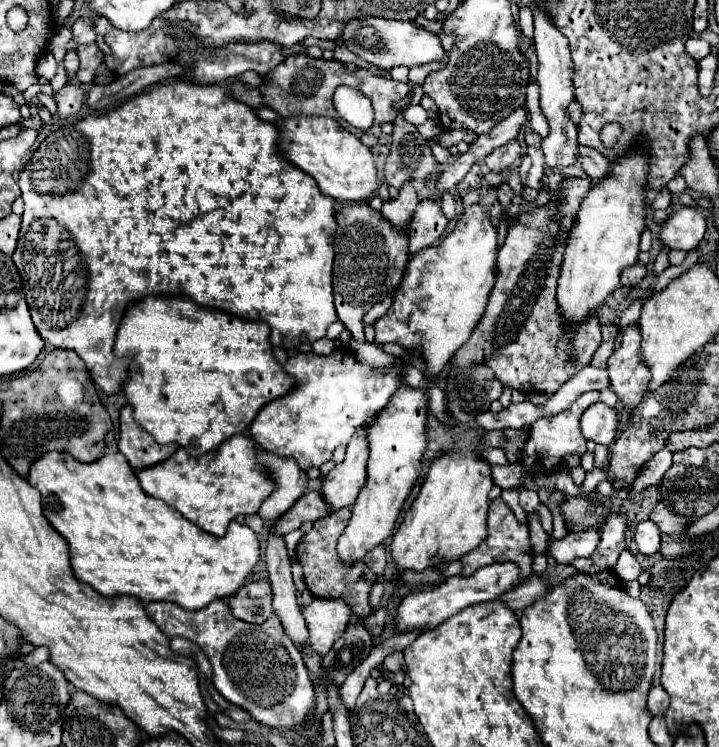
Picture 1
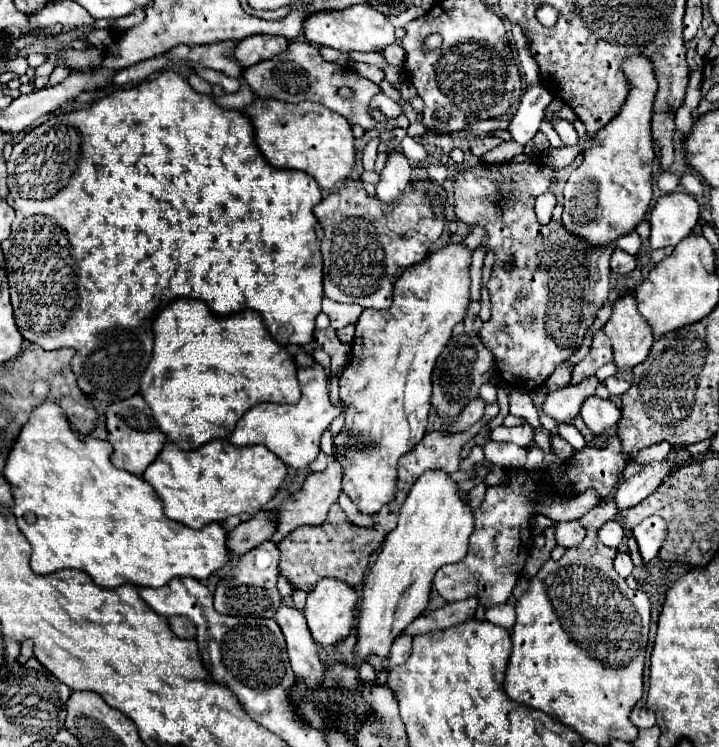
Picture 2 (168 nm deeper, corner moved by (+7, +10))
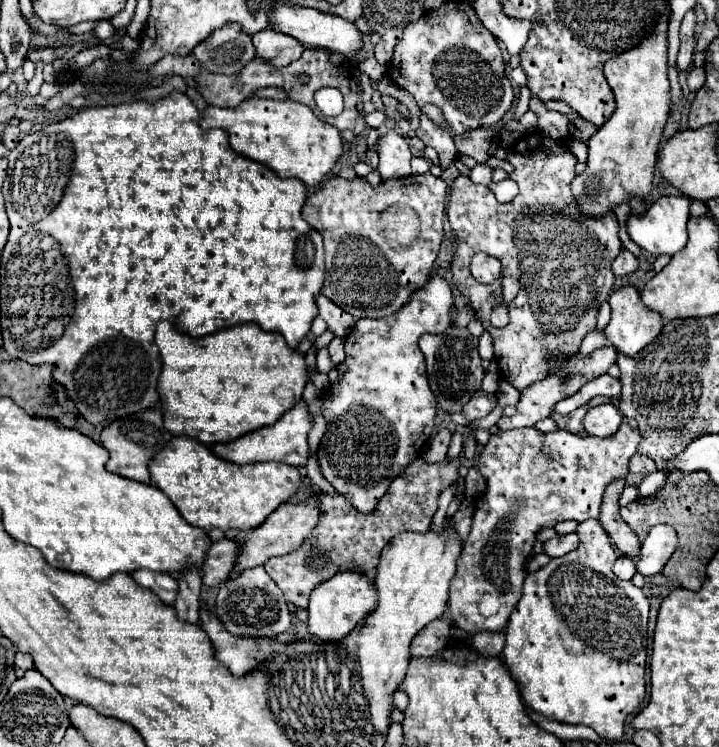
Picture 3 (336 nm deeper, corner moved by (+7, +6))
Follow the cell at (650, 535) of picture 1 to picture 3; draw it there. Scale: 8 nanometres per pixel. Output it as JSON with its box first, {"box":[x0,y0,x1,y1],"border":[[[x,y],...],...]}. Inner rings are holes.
{"box":[636,525,678,577],"border":[[[654,525],[642,543],[636,567],[644,577],[662,573],[664,565],[678,547],[676,531],[670,525]]]}

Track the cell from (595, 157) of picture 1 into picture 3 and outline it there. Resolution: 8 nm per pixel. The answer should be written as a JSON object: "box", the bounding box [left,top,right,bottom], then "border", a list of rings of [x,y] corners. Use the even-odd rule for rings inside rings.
{"box":[530,95,568,137],"border":[[[532,95],[530,99],[530,111],[536,113],[538,117],[538,131],[548,133],[552,137],[566,137],[568,135],[568,119],[564,115],[560,115],[558,111],[550,111],[544,107],[544,103]]]}

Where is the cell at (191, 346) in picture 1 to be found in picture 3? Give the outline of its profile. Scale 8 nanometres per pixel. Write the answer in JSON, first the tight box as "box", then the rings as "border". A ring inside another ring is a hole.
{"box":[156,321,308,445],"border":[[[160,321],[156,325],[156,345],[162,355],[158,393],[164,425],[172,435],[198,439],[202,445],[230,443],[246,433],[274,425],[302,399],[302,391],[308,383],[304,353],[288,347],[280,333],[266,333],[256,323],[240,323],[236,327],[194,339],[176,331],[170,321]]]}

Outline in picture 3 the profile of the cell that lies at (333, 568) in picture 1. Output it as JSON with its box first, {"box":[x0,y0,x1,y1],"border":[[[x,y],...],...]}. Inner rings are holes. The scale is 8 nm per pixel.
{"box":[264,457,460,609],"border":[[[418,457],[400,477],[396,477],[386,491],[386,495],[378,501],[372,513],[356,511],[350,501],[342,495],[318,495],[320,519],[306,541],[292,553],[282,557],[272,557],[264,563],[266,573],[274,579],[274,583],[282,589],[288,603],[294,603],[300,609],[308,607],[308,597],[316,585],[328,581],[340,571],[358,569],[364,573],[372,573],[378,567],[380,551],[388,541],[392,541],[402,531],[424,533],[430,527],[432,515],[438,507],[440,493],[456,483],[460,461],[452,463],[442,461],[438,465],[428,465]]]}

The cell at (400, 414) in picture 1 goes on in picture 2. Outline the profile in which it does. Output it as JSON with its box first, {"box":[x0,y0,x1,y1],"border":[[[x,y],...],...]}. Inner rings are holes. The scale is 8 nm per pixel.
{"box":[334,243,472,515],"border":[[[448,243],[442,249],[430,253],[422,263],[412,265],[410,269],[404,269],[404,273],[398,277],[398,281],[394,283],[394,297],[392,297],[392,305],[390,309],[364,309],[358,323],[356,323],[356,335],[352,341],[352,359],[348,363],[348,367],[344,369],[344,373],[340,375],[340,397],[342,401],[348,403],[346,409],[346,419],[350,419],[350,423],[344,423],[340,435],[334,439],[336,445],[336,457],[342,461],[344,465],[344,481],[342,481],[342,491],[352,499],[352,503],[360,509],[360,513],[366,515],[374,515],[378,513],[386,503],[394,501],[396,495],[396,477],[398,477],[398,459],[406,453],[410,453],[418,441],[422,441],[422,437],[426,435],[426,425],[428,425],[428,411],[430,411],[430,395],[432,395],[432,369],[436,365],[438,355],[442,353],[442,349],[446,347],[446,343],[450,341],[452,329],[462,323],[462,319],[466,317],[468,305],[470,305],[470,259],[472,259],[472,251],[466,249],[462,243]]]}

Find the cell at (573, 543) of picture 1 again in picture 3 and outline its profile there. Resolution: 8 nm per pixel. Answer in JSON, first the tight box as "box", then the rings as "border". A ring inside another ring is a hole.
{"box":[544,533,578,557],"border":[[[570,533],[570,535],[556,535],[554,539],[548,539],[544,543],[544,553],[548,557],[562,557],[570,551],[574,551],[578,547],[578,535]]]}

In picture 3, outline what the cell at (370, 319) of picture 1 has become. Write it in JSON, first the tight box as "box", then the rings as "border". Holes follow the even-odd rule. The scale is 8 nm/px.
{"box":[316,295,354,337],"border":[[[318,295],[316,297],[316,303],[318,303],[318,311],[320,311],[320,317],[328,323],[328,329],[338,335],[338,337],[346,337],[352,329],[354,329],[354,317],[350,317],[346,311],[338,309],[328,297],[322,297]]]}

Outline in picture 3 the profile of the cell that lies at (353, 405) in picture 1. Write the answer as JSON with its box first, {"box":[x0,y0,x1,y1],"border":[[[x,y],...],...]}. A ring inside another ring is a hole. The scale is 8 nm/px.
{"box":[212,401,312,465],"border":[[[304,401],[296,403],[290,411],[286,411],[286,415],[282,415],[272,427],[264,427],[258,431],[252,431],[236,441],[230,443],[218,443],[212,447],[212,451],[230,463],[236,465],[248,465],[248,463],[260,463],[260,461],[278,461],[278,463],[286,463],[286,465],[306,465],[308,461],[308,431],[312,429],[312,415],[308,413]]]}

